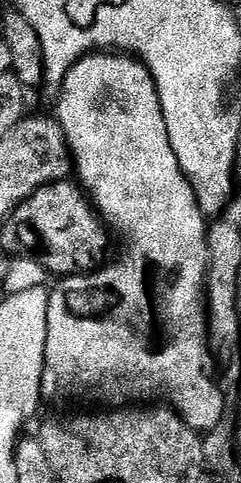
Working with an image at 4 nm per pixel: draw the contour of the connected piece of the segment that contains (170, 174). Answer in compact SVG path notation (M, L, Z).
M97 52L94 54L85 54L72 65L72 68L62 89L59 91L60 103L56 106L54 111L55 117L58 119L60 127L64 130L64 135L68 141L68 150L72 153L72 161L74 163L74 174L78 179L79 185L82 187L85 194L88 195L93 206L96 207L96 213L104 219L105 223L113 231L120 233L120 238L124 241L124 255L121 256L117 262L109 261L107 264L87 273L87 274L73 274L71 276L64 276L59 279L60 282L56 287L51 287L48 296L48 331L46 332L46 356L44 357L44 371L42 372L42 388L41 395L45 399L48 398L81 398L84 402L101 402L101 407L104 408L124 408L129 404L167 404L171 409L175 410L177 414L183 418L184 422L190 429L197 432L207 432L215 430L217 426L225 421L224 418L224 394L220 391L220 386L216 383L217 371L214 369L214 359L212 357L211 349L208 345L208 316L206 313L206 279L208 276L208 227L209 223L206 221L206 216L200 210L200 205L196 199L194 188L190 184L190 180L182 172L182 168L178 164L178 156L174 156L174 148L170 144L170 132L166 132L166 116L162 116L162 104L160 97L156 91L156 85L152 79L151 72L140 63L139 58L134 58L119 52Z

